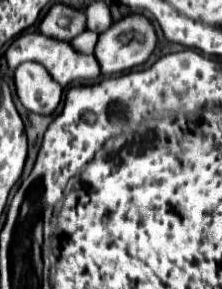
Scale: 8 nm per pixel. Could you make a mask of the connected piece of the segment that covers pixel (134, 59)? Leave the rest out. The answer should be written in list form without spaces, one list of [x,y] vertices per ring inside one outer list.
[[[127,16],[123,20],[115,22],[115,26],[111,26],[111,30],[107,30],[99,36],[99,42],[95,46],[95,58],[101,66],[101,74],[103,76],[121,74],[121,72],[127,72],[127,70],[147,62],[155,44],[157,44],[155,30],[145,16]]]

